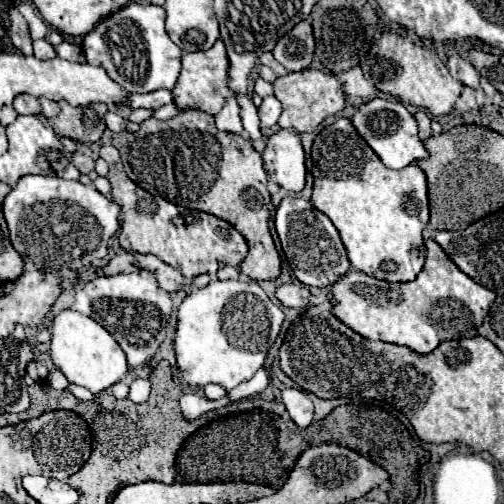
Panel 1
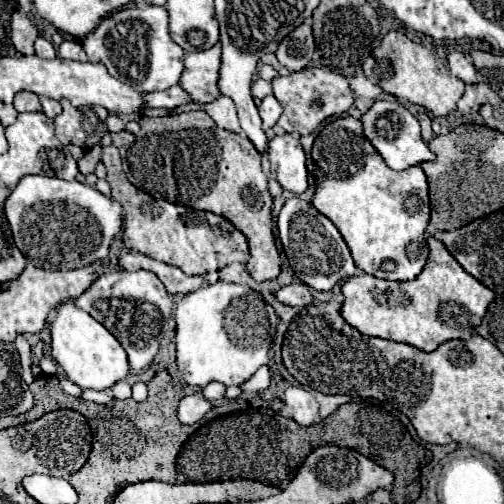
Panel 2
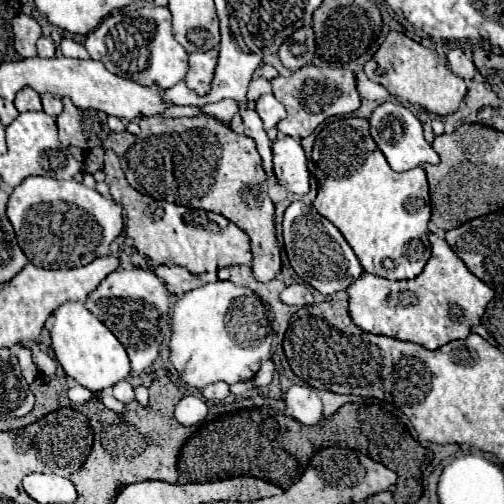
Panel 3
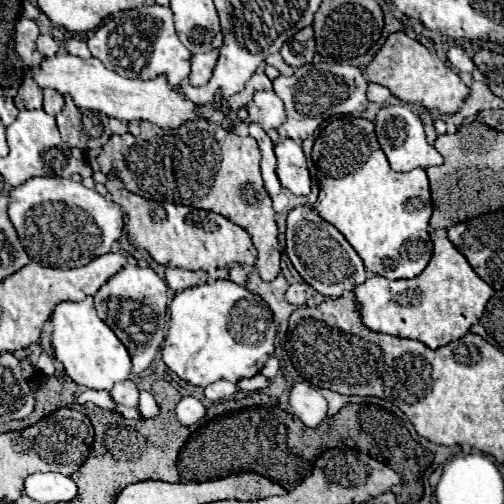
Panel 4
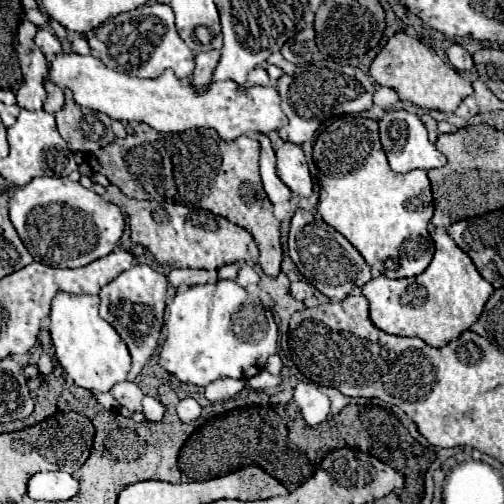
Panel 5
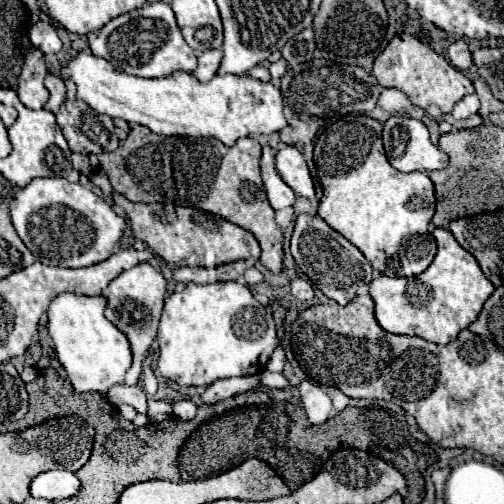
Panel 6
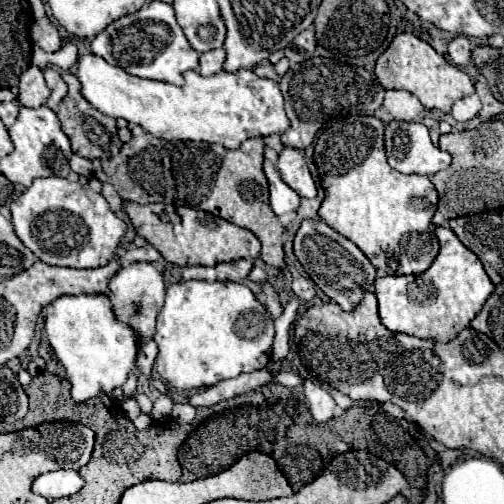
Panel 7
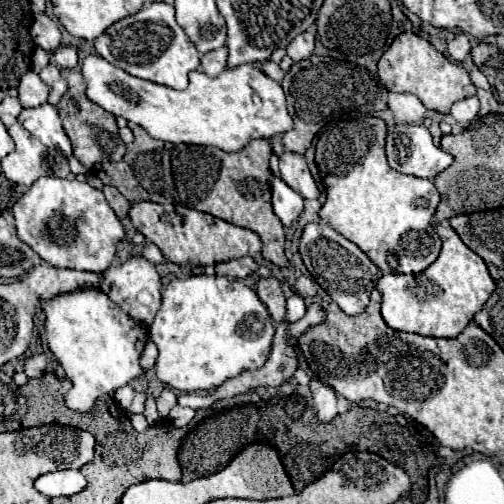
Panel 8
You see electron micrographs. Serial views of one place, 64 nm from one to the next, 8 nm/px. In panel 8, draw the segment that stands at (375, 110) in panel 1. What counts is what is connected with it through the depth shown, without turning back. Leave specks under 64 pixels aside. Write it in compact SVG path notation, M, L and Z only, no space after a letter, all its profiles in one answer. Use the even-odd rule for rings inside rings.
M396 124L388 130L386 156L394 170L426 180L434 180L454 162L454 156L434 146L430 132L416 124Z

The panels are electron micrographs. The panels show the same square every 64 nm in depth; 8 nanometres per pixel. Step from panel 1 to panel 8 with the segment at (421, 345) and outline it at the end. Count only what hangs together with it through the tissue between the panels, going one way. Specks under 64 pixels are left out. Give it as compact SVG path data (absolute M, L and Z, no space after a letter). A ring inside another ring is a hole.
M444 220L436 224L436 232L442 238L440 256L424 272L416 274L384 274L378 280L382 294L382 318L394 330L414 332L420 336L456 338L474 314L494 292L496 284L480 256L476 256Z

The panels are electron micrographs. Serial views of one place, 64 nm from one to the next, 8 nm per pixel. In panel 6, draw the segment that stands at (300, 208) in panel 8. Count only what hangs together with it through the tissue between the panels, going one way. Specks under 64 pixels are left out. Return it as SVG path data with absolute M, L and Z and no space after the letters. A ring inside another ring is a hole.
M264 146L264 154L262 154L262 178L264 178L264 186L266 186L266 194L268 194L268 202L274 210L284 210L294 206L296 202L296 194L294 190L280 178L280 174L274 168L274 156L270 154L270 148Z

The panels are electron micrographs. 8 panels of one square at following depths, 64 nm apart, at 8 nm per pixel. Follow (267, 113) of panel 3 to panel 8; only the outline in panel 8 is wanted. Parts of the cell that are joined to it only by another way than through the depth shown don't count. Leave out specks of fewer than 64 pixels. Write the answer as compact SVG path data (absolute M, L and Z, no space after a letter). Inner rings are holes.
M90 54L80 66L88 90L86 96L128 122L142 126L152 138L172 144L216 146L224 152L238 152L256 138L272 138L292 130L292 118L286 110L282 86L252 64L226 68L220 76L210 78L204 72L190 72L190 84L178 92L162 84L140 80L106 62L98 54Z

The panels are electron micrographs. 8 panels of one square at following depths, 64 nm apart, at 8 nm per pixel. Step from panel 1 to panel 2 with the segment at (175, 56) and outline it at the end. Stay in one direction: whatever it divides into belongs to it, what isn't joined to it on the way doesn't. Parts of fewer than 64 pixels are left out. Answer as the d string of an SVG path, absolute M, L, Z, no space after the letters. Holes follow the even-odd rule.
M126 6L120 12L114 12L108 18L104 18L98 24L98 28L84 38L82 46L84 46L90 62L102 62L114 78L118 78L130 86L138 86L142 92L168 90L180 82L180 76L184 72L184 50L170 38L168 12L162 6L142 6L142 8Z

